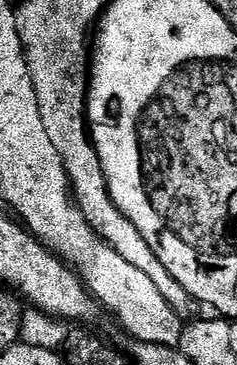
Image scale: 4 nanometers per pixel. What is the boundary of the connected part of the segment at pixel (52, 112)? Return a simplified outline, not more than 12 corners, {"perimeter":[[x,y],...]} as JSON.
{"perimeter":[[90,47],[34,55],[37,108],[75,203],[184,321],[201,304],[111,199],[88,126]]}

